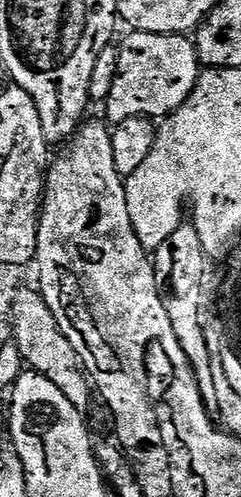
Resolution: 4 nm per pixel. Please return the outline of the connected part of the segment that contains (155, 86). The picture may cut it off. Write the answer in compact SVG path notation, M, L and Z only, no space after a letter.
M132 31L129 36L124 44L119 44L120 72L106 100L107 118L116 125L127 118L171 115L188 100L202 74L196 44L187 34L159 35Z

